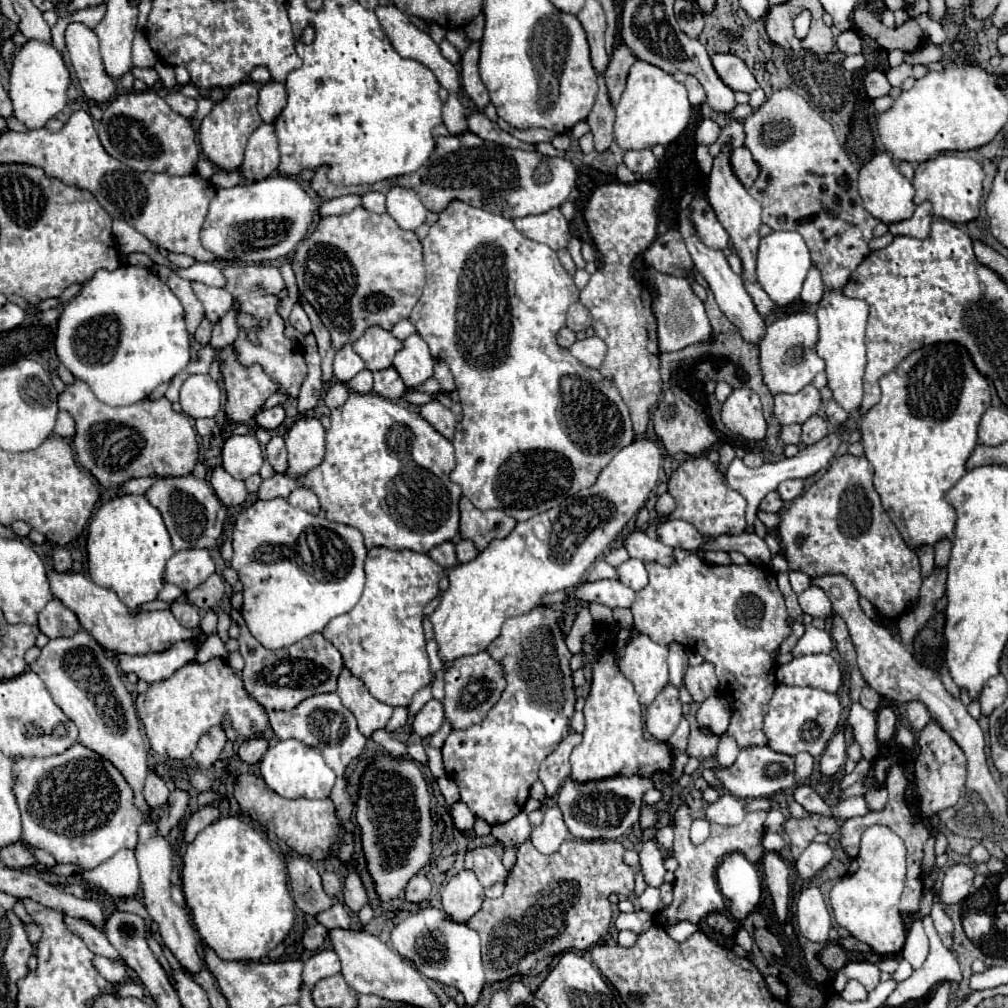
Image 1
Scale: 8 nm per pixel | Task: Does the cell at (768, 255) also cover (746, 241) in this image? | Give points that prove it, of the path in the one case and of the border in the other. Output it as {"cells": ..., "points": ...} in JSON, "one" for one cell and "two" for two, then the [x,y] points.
{"cells":"two","points":[[762,238],[758,246],[757,281],[776,307]]}

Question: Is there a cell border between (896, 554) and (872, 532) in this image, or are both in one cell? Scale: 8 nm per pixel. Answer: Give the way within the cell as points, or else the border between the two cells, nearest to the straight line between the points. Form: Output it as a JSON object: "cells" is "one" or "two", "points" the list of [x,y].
{"cells":"one","points":[[880,552]]}

